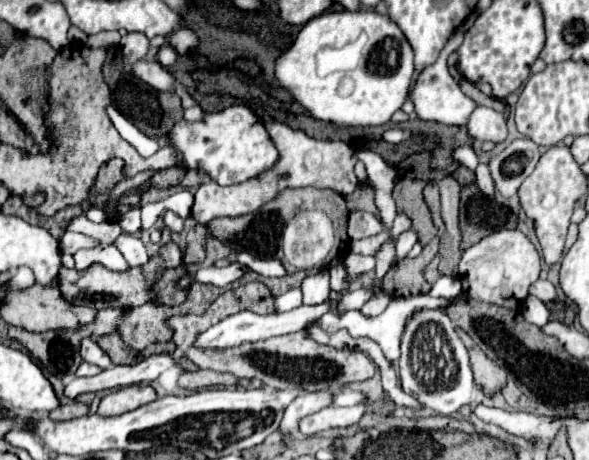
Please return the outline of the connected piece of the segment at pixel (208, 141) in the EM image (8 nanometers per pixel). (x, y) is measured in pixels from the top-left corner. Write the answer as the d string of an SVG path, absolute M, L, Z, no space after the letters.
M232 106L216 114L206 114L202 122L178 122L172 130L172 146L182 152L182 168L204 172L222 186L244 182L278 160L278 152L266 128L246 106Z

